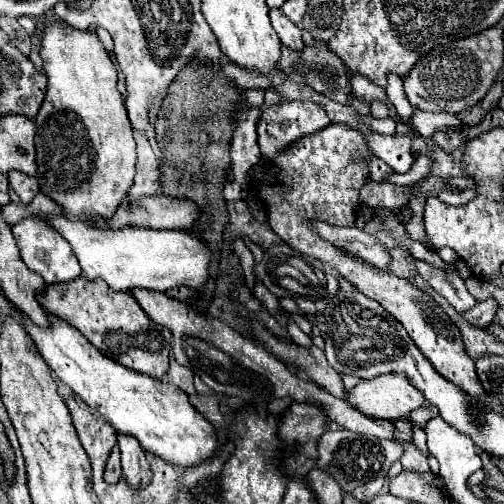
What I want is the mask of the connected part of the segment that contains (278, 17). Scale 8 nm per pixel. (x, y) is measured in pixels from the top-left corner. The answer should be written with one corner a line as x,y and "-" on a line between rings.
270,10
270,20
272,20
272,26
280,38
280,42
290,48
292,52
296,54
302,54
304,50
304,42
302,42
302,32
296,24
290,24
290,20
286,20
286,16
282,16
282,12
276,10

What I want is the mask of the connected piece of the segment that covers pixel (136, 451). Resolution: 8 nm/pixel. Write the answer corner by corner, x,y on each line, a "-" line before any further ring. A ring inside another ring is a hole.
118,432
116,436
118,436
118,448
122,452
122,470
124,470
126,482
136,488
146,486
152,474
150,474
150,466
146,462
142,446
133,436
122,434
122,432

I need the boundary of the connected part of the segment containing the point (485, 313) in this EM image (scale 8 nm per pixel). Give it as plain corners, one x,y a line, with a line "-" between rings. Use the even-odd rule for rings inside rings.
486,300
486,302
478,302
472,310
462,312
462,318
476,328
486,328
492,322
496,310
498,310
498,304
494,300

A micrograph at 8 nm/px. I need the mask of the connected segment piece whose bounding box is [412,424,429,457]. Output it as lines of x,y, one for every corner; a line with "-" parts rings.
412,424
413,431
413,444
422,452
424,456
429,455
429,451
426,444
426,434
422,428
414,426

